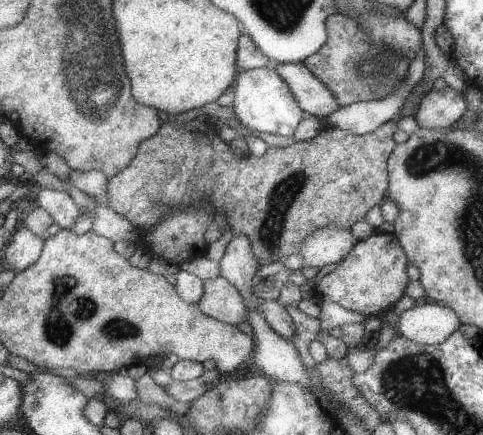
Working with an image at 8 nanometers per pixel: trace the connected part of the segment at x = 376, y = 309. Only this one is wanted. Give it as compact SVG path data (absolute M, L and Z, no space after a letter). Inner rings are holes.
M376 230L367 240L358 242L338 268L320 280L317 296L365 316L385 314L394 308L411 282L407 273L408 264L407 252L400 246L399 238Z

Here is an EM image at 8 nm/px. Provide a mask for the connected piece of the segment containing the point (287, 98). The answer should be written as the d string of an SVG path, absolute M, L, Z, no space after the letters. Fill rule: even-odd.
M260 67L254 70L241 71L236 78L234 110L238 120L264 134L278 134L278 136L294 136L297 128L306 119L303 107L296 102L291 86L274 69Z

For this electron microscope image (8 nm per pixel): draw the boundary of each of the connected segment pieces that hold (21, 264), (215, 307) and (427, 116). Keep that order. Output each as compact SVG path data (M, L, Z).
M21 227L8 242L5 268L17 274L34 266L42 258L45 240L30 228Z
M218 273L214 278L204 280L204 294L199 306L204 314L229 325L238 326L248 321L248 308L242 295L225 276Z
M449 85L443 90L432 88L422 98L413 117L419 128L445 130L462 118L466 107L467 102L463 95Z

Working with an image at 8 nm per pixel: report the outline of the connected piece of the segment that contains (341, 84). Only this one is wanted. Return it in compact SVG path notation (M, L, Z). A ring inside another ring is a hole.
M331 14L326 28L326 45L303 63L335 94L341 107L358 101L380 100L392 94L394 88L408 78L410 58L404 58L390 46L368 38L358 20L348 18L348 14Z

